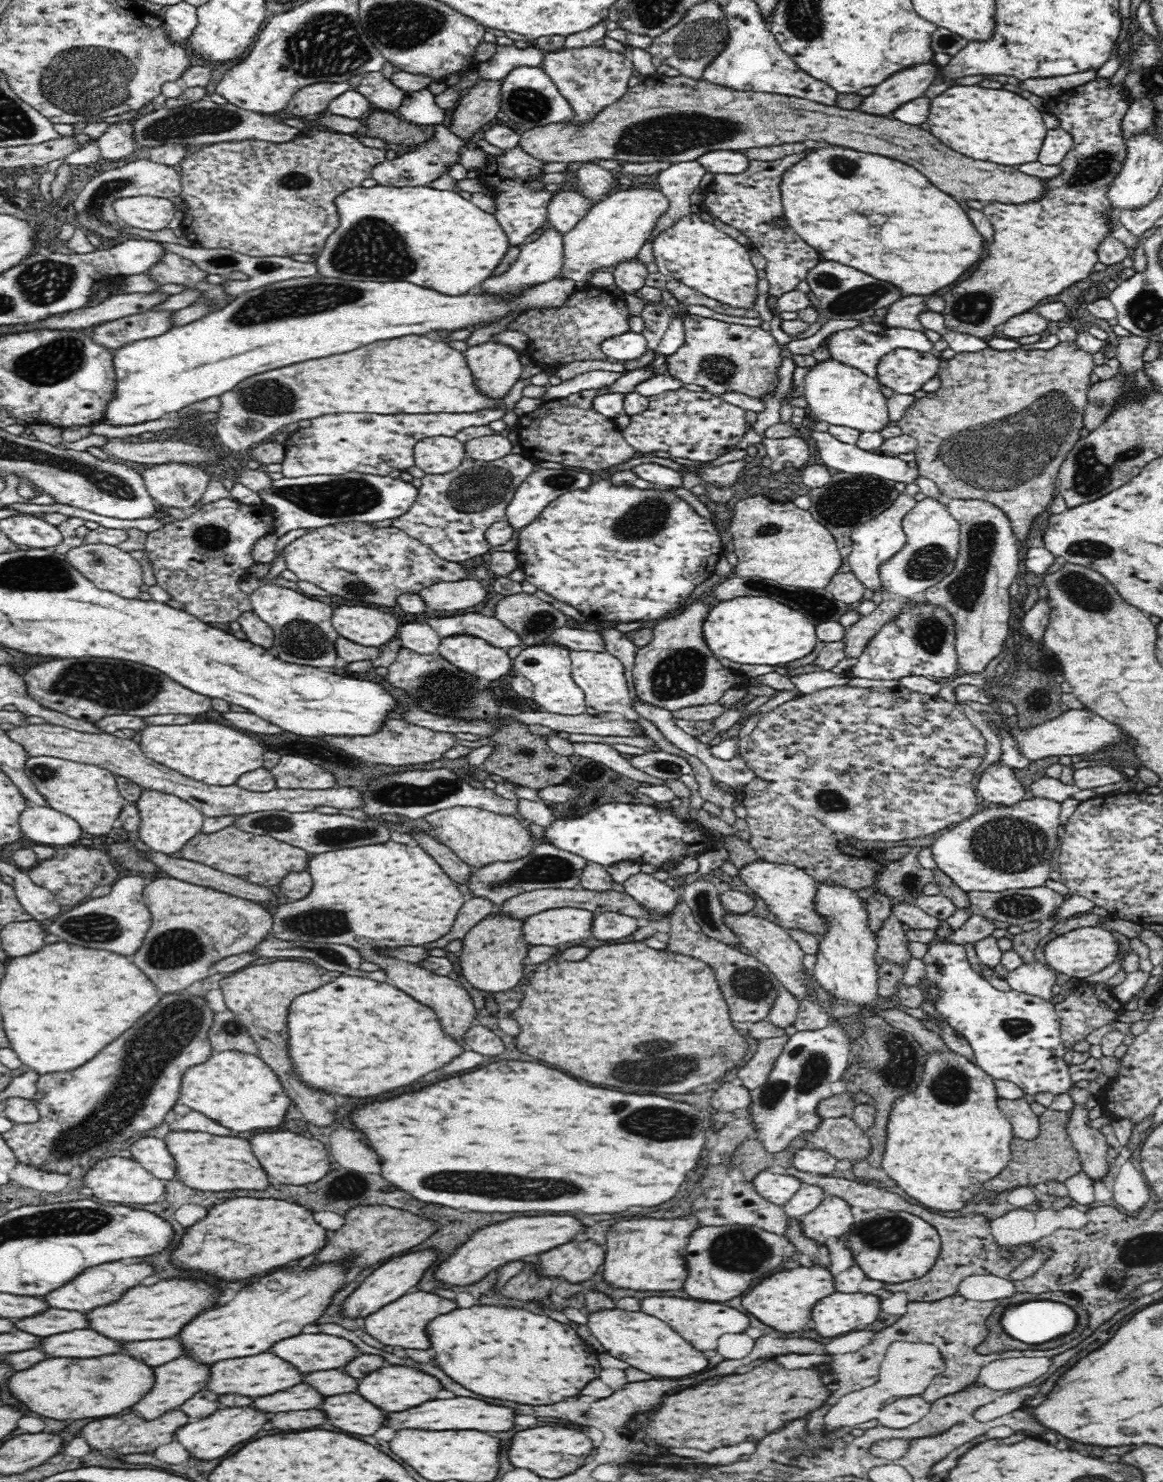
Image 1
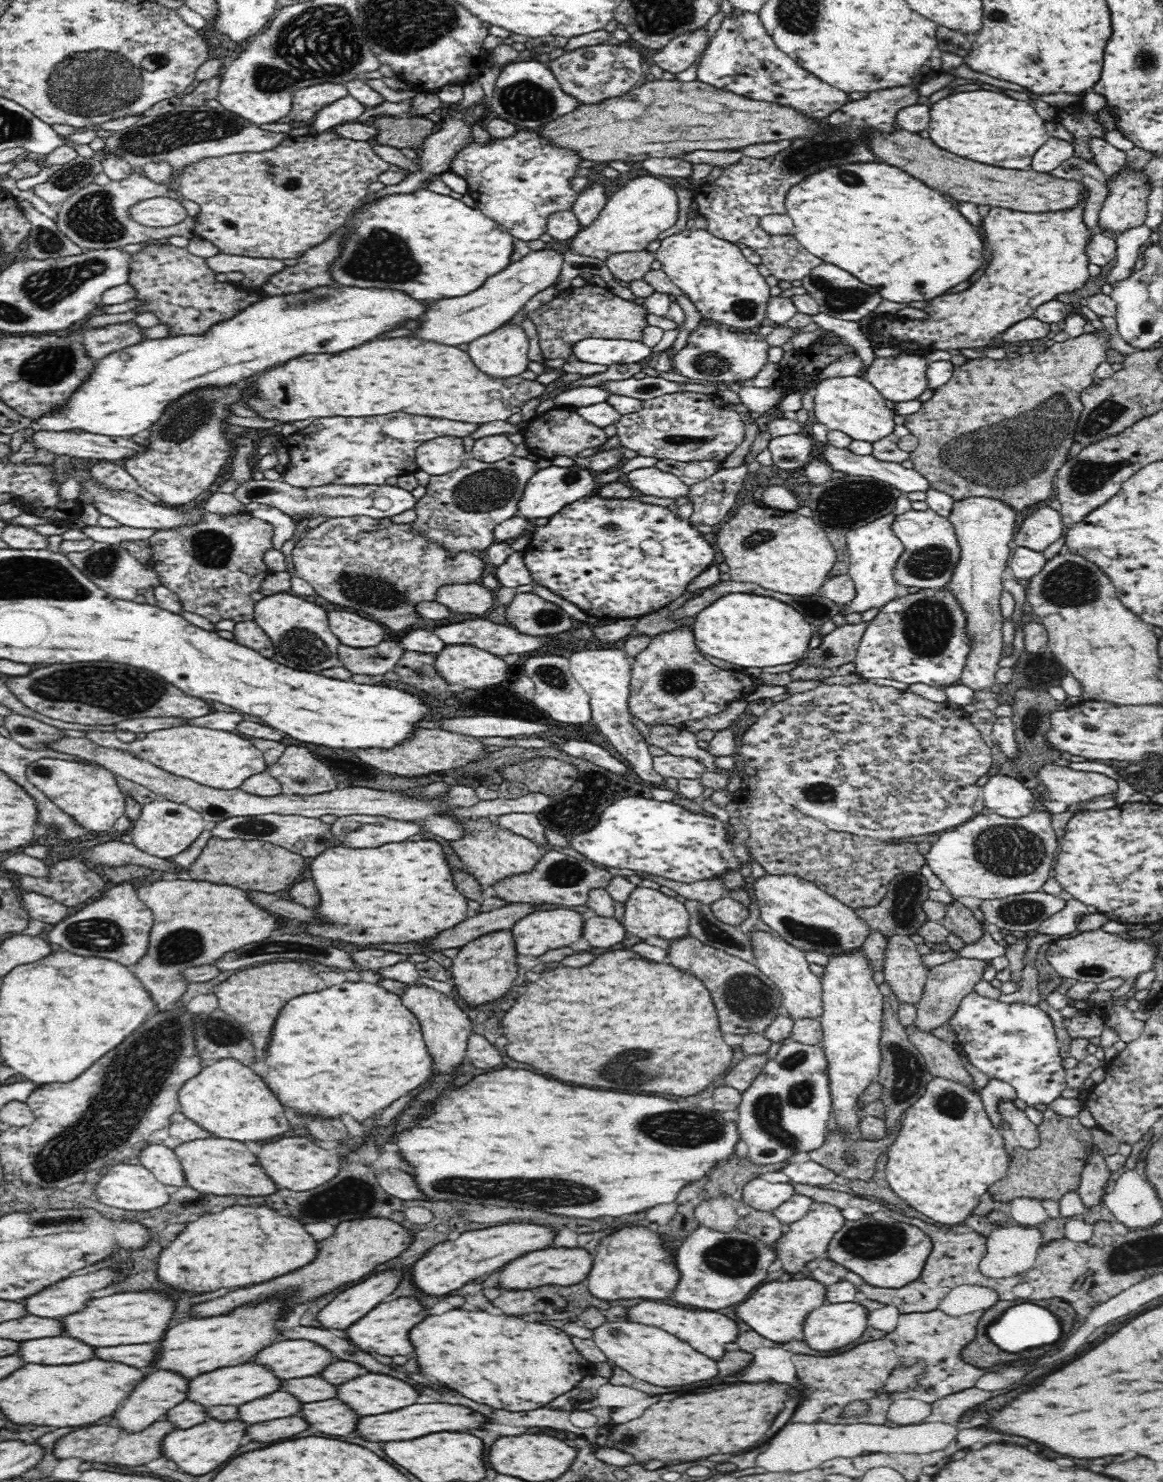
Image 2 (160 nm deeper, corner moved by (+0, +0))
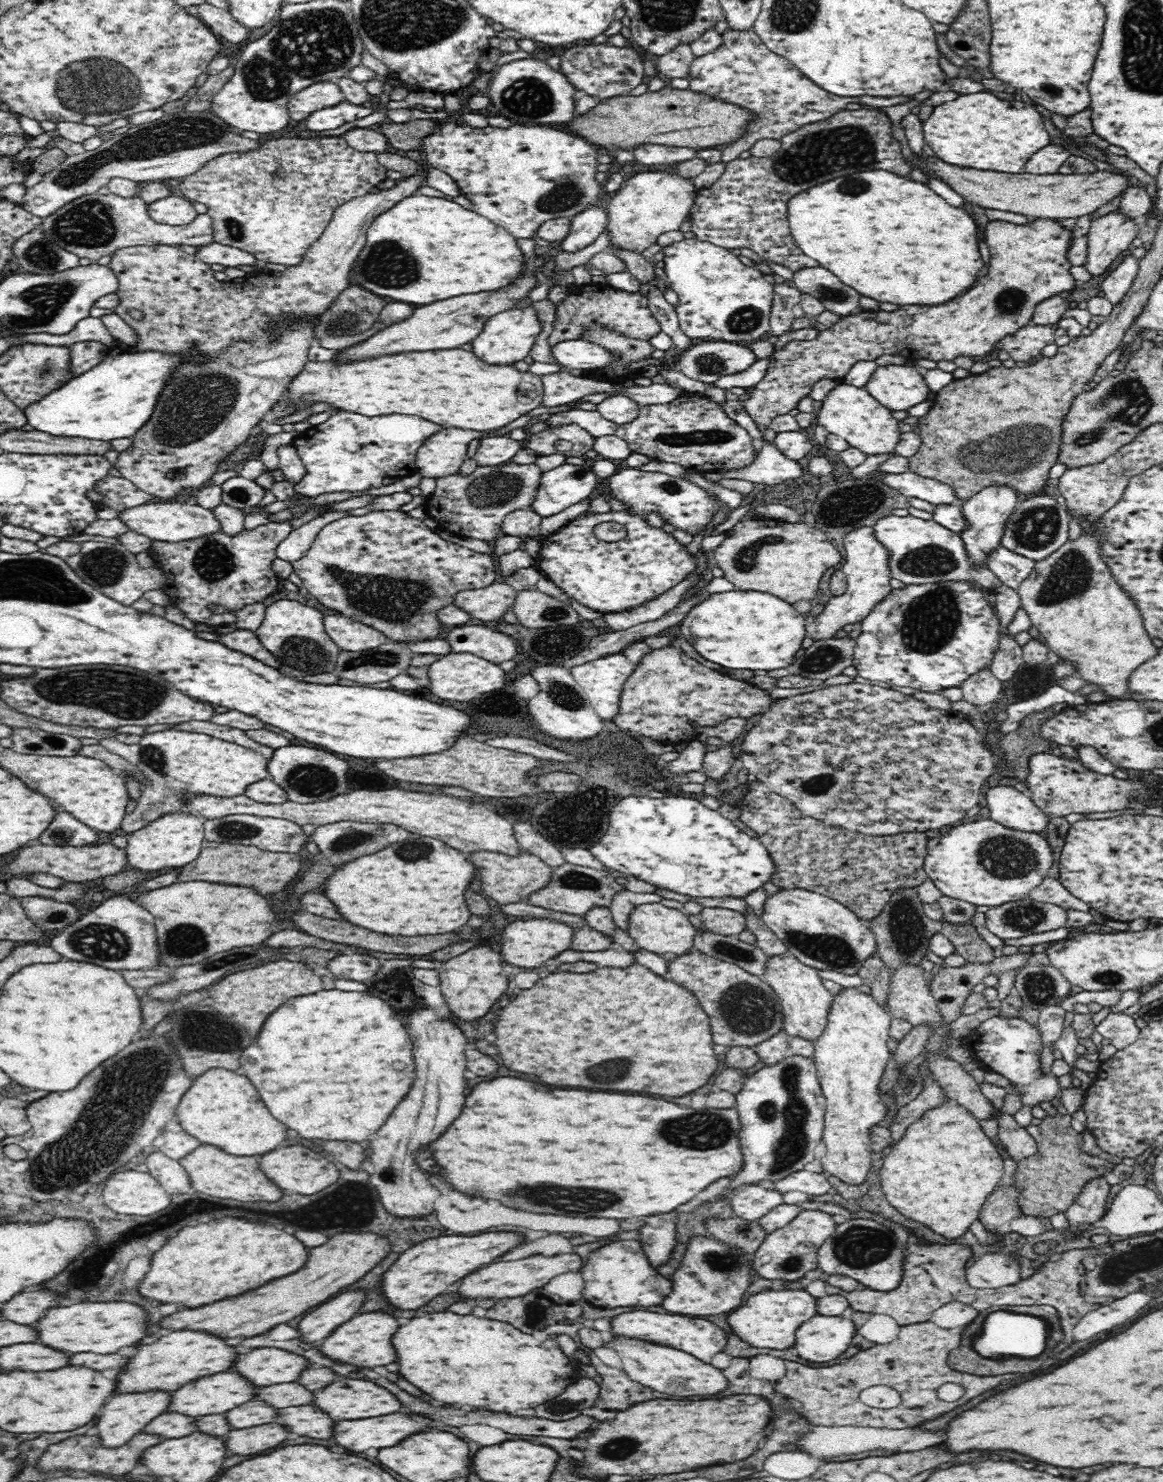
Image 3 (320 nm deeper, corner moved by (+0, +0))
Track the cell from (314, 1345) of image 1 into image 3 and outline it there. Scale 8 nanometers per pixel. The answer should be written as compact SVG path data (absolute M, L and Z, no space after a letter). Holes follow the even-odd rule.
M270 1346L239 1354L230 1370L235 1370L253 1386L265 1387L297 1381L307 1366L308 1361L303 1356Z

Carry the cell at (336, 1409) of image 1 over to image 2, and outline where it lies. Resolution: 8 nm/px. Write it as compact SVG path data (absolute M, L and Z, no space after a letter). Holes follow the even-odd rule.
M334 1397L322 1402L302 1404L302 1418L320 1434L346 1436L354 1432L358 1416L348 1408L348 1403L342 1404L340 1400Z

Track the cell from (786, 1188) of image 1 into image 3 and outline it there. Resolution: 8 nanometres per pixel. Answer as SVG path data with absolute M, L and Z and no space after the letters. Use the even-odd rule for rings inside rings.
M744 1185L730 1197L734 1216L746 1221L758 1220L784 1202L784 1194L760 1185Z

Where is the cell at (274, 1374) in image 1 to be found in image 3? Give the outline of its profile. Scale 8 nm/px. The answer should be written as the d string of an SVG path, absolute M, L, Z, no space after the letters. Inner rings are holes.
M235 1370L208 1375L189 1382L182 1386L180 1390L176 1390L171 1396L168 1412L178 1412L178 1414L183 1414L184 1416L194 1417L227 1413L234 1407L254 1399L256 1387L258 1386L253 1386L251 1382L248 1382Z

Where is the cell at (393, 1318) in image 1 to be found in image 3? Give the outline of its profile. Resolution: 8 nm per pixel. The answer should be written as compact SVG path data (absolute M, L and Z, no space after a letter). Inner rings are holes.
M370 1312L354 1316L344 1326L336 1328L328 1338L322 1340L319 1349L330 1360L337 1360L340 1364L354 1364L362 1368L376 1368L390 1362L396 1362L396 1350L392 1348L390 1338L398 1330L398 1320L386 1312Z

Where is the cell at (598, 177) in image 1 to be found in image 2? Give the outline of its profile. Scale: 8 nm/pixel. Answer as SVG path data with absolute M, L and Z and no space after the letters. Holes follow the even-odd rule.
M592 181L588 188L577 194L571 212L576 214L576 219L580 220L581 228L592 223L605 208L605 204L608 203L605 192L604 185Z

